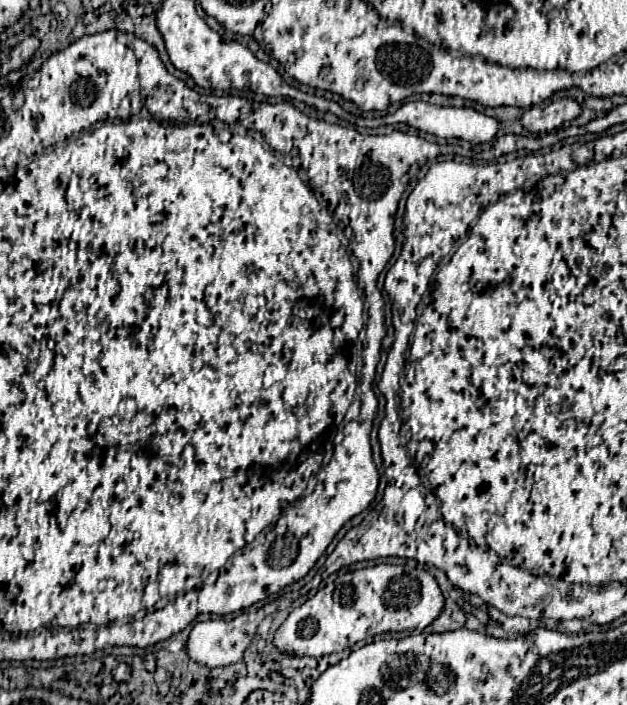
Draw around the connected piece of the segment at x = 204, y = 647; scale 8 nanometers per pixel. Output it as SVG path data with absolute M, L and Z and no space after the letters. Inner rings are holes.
M259 608L259 610L245 610L237 616L233 616L231 620L207 620L207 622L197 622L189 634L187 640L187 654L193 662L205 664L205 666L229 666L235 664L243 658L251 638L255 636L257 624L259 620L263 620L263 616L267 614L267 608Z

